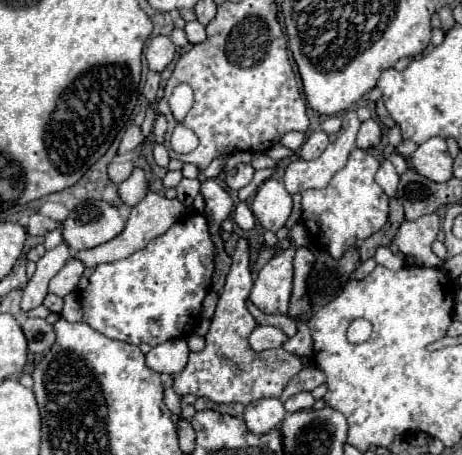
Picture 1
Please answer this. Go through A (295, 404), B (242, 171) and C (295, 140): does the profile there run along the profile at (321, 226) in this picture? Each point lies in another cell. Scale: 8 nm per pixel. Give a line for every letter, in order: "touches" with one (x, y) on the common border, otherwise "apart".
A: apart
B: apart
C: apart

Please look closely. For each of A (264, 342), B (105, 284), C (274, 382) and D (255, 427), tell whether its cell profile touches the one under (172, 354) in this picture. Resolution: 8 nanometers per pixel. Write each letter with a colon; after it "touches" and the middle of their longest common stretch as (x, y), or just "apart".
A: apart
B: touches (168, 340)
C: touches (184, 365)
D: apart

